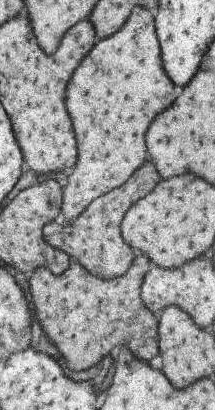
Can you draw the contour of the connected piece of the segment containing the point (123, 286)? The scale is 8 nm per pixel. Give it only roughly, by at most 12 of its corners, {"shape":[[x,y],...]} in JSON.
{"shape":[[148,258],[100,280],[36,268],[34,316],[69,370],[126,346],[158,354],[140,300]]}

